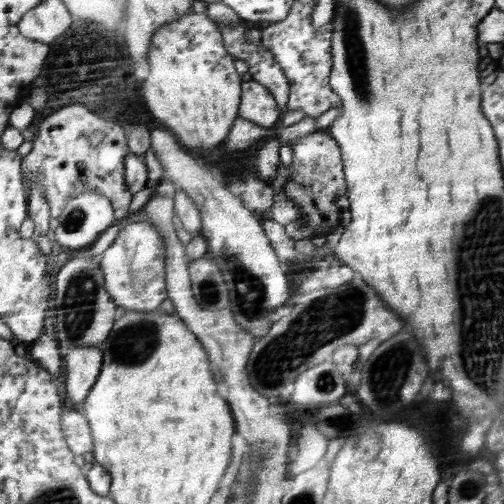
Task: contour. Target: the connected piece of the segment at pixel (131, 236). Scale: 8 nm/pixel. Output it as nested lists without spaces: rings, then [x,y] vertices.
[[[151,220],[137,221],[126,225],[118,235],[117,241],[105,252],[102,259],[102,267],[105,268],[106,282],[117,305],[125,310],[150,310],[156,311],[168,300],[168,243],[164,235],[161,234],[160,227]]]

